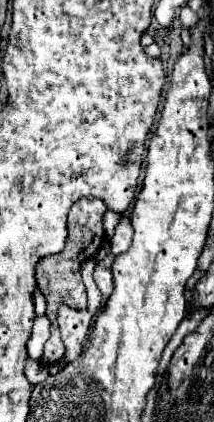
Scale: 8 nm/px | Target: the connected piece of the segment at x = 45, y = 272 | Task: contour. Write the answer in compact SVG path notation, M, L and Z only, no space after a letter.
M83 197L77 203L73 203L71 211L69 211L69 221L67 221L67 229L69 229L69 237L67 237L67 245L61 253L57 255L49 255L43 257L37 263L37 285L41 289L41 293L45 295L47 301L47 317L51 321L51 337L45 343L45 353L43 353L43 363L51 365L55 361L59 361L65 355L65 347L61 343L59 337L59 327L57 327L57 309L61 305L67 305L71 309L83 309L87 307L87 295L85 295L85 287L81 283L81 263L87 261L89 257L93 257L103 241L103 213L107 211L105 203L101 199L95 197Z

